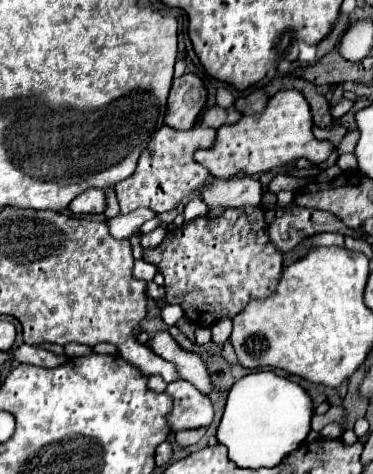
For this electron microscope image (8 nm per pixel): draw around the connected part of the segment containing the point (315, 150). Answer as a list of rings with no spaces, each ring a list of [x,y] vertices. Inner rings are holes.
[[[279,90],[273,98],[269,98],[261,114],[243,116],[237,124],[221,126],[217,130],[213,146],[207,150],[197,150],[195,162],[205,166],[209,174],[219,178],[231,178],[239,174],[255,176],[299,158],[307,158],[313,164],[319,164],[329,158],[333,146],[329,142],[315,140],[311,126],[311,110],[303,94],[299,90]]]

